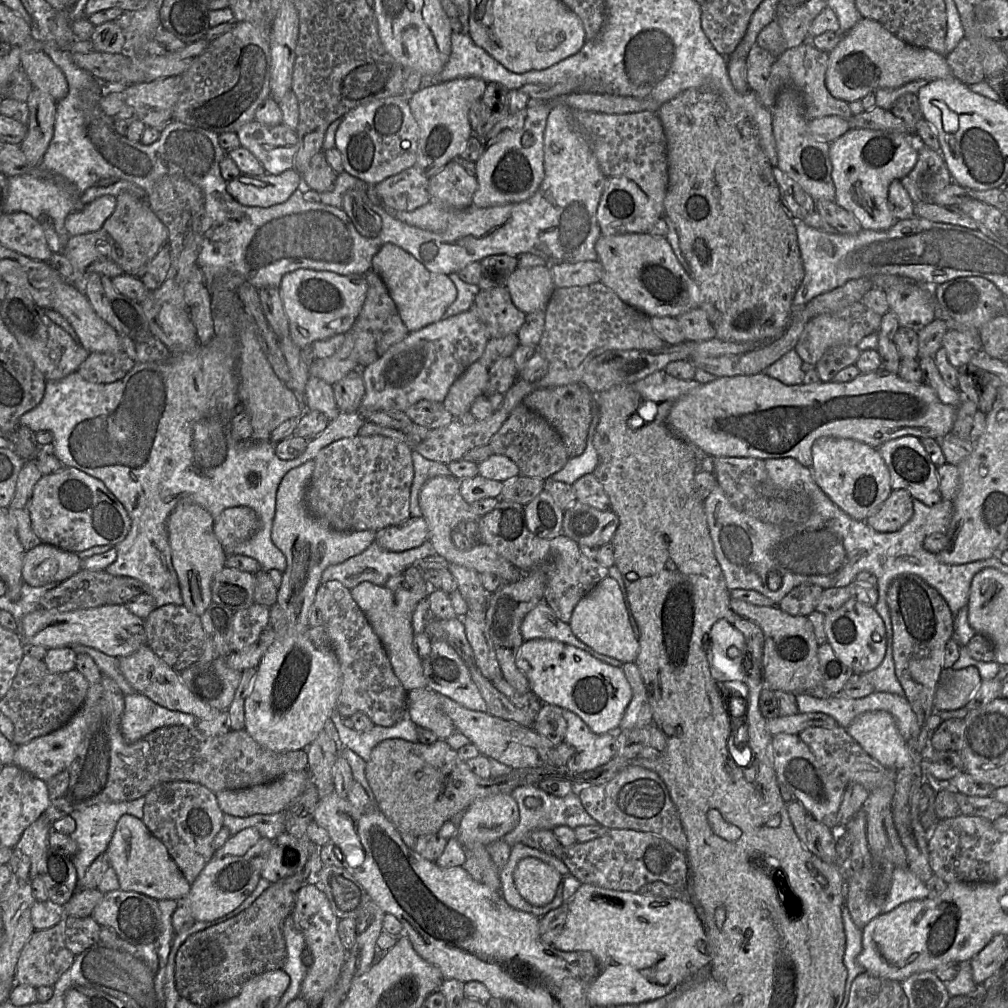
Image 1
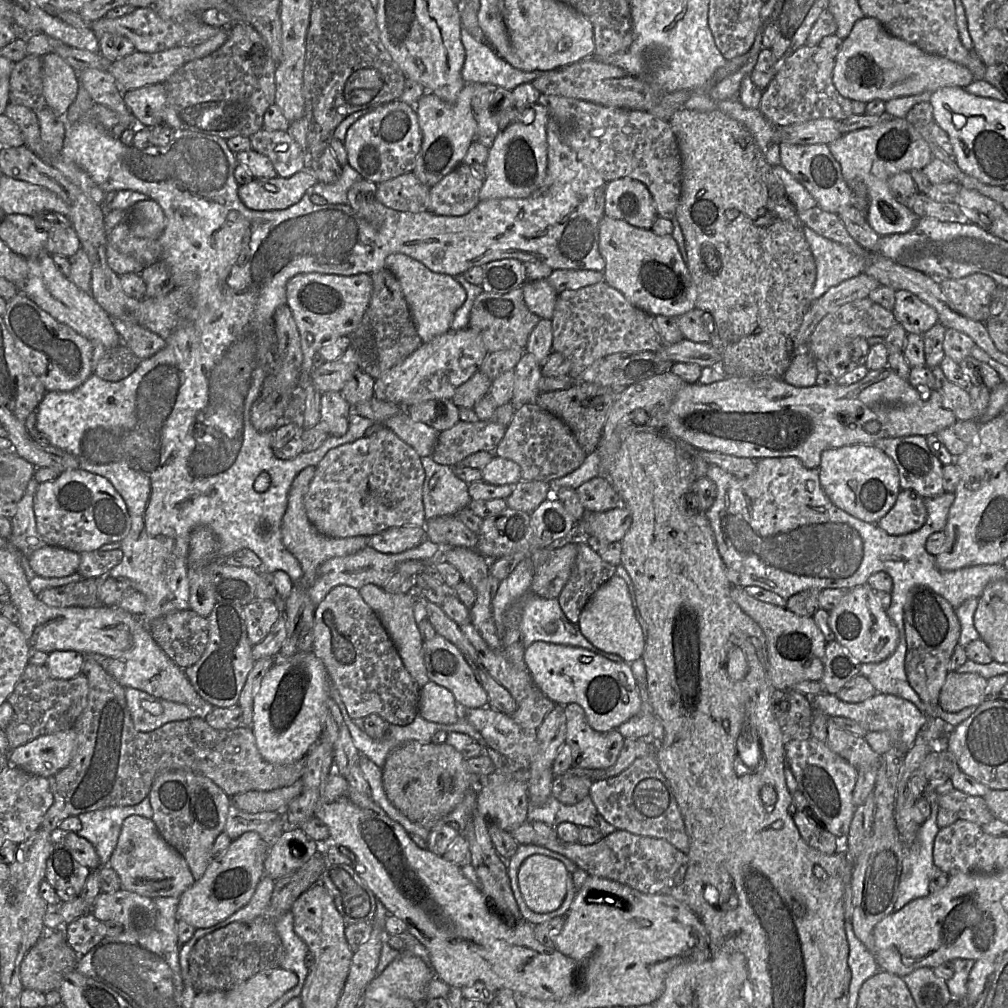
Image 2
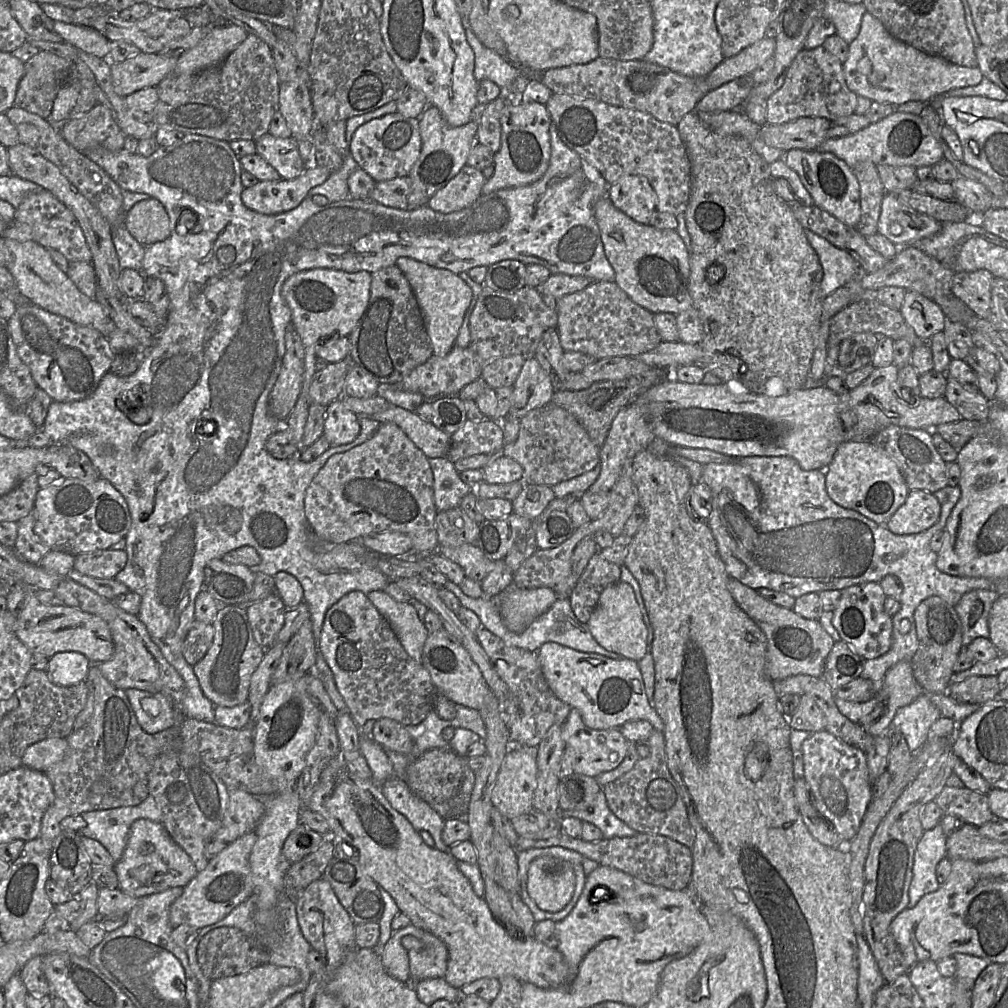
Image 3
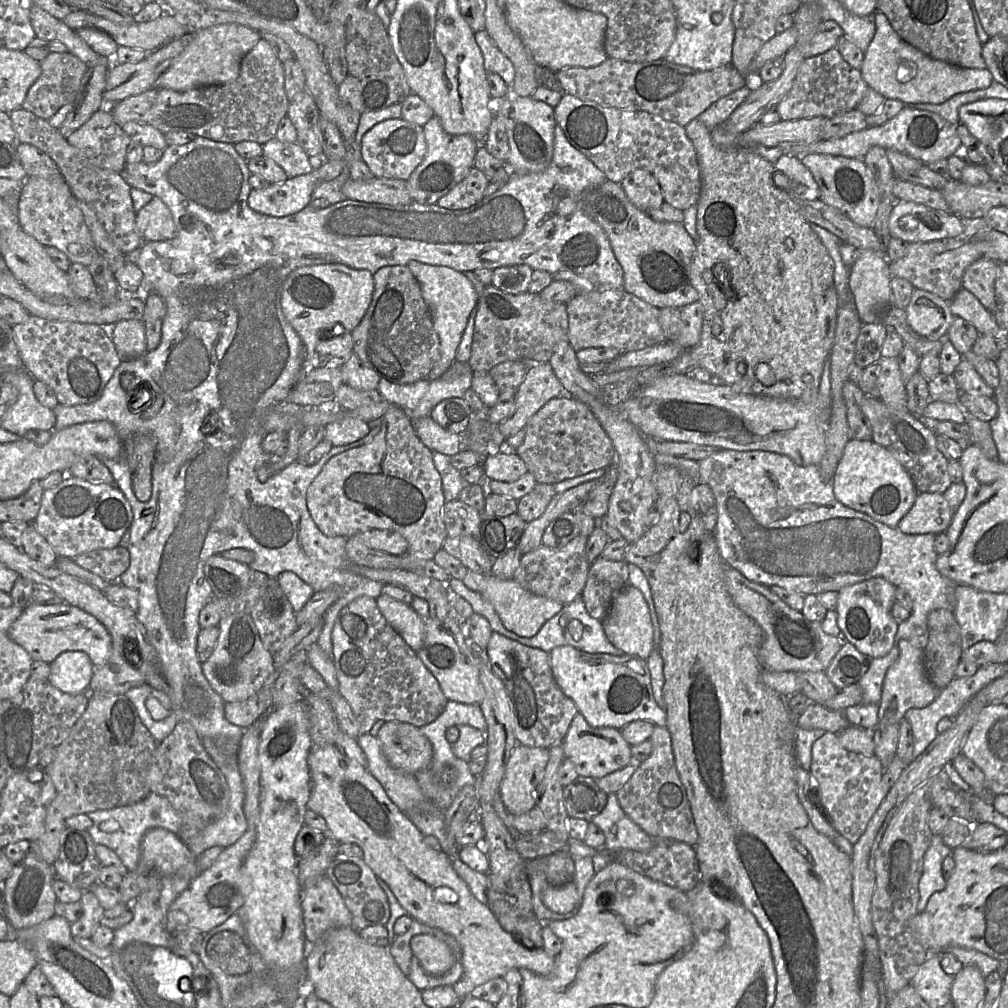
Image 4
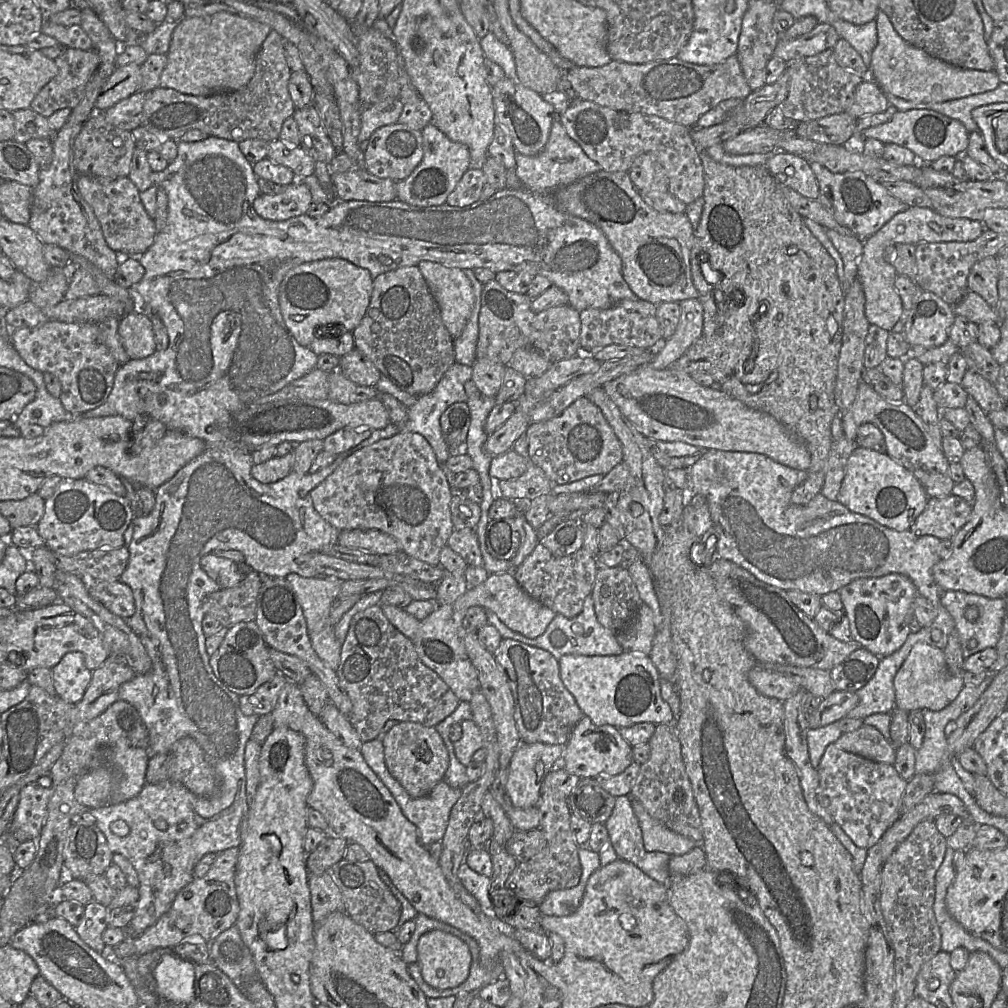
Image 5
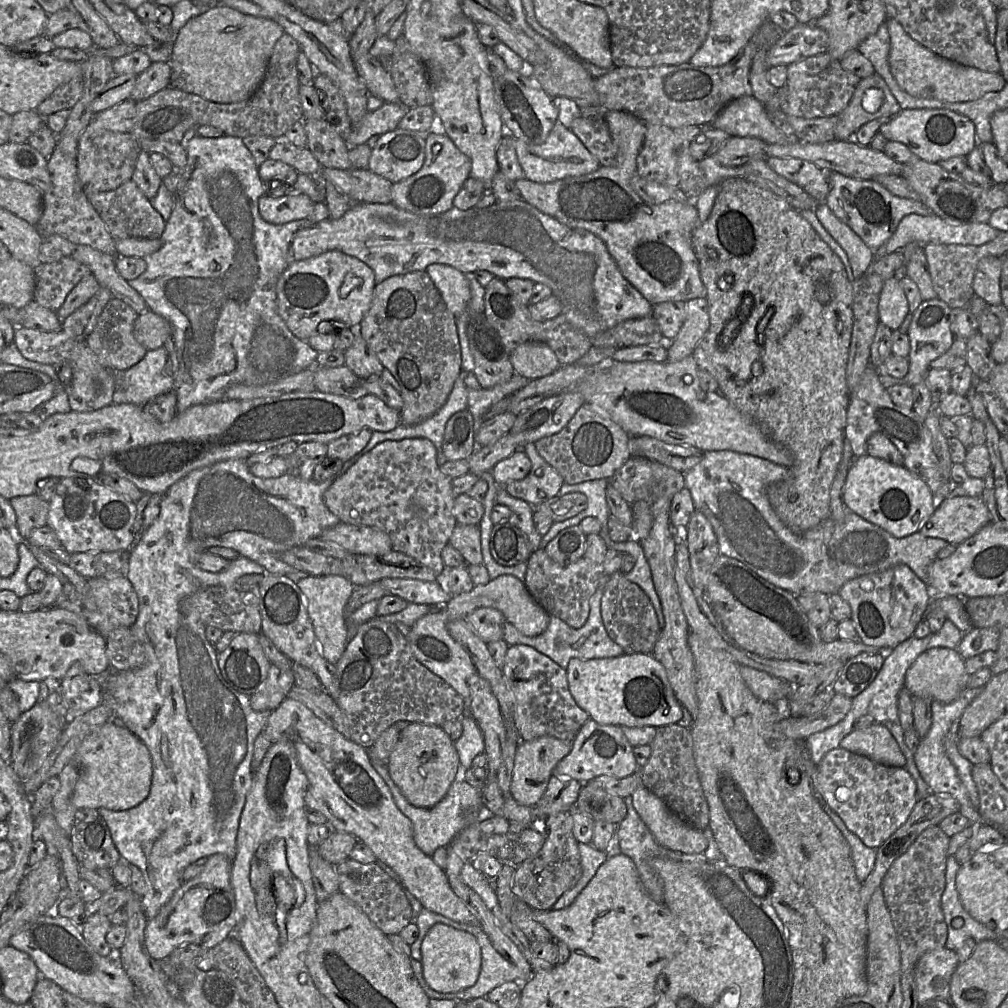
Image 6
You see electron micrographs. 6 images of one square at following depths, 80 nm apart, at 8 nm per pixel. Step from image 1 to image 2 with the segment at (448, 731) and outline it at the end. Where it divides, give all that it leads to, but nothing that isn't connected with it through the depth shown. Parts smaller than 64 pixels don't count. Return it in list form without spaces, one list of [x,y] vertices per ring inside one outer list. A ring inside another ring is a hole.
[[[428,681],[420,689],[418,715],[438,724],[454,724],[460,719],[460,706],[446,688]]]

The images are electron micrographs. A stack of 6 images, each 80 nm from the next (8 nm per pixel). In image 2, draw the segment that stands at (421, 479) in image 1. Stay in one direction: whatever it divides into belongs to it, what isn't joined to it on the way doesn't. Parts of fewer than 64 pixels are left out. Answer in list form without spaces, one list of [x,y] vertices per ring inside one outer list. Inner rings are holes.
[[[430,456],[421,457],[425,471],[423,505],[426,520],[456,515],[471,502],[468,485],[460,480],[451,466],[436,463]]]

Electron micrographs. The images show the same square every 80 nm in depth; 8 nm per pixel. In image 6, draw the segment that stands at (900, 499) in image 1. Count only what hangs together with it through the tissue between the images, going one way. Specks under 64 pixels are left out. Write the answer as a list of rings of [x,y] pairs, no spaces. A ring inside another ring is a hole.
[[[953,495],[938,500],[933,514],[918,532],[958,545],[991,522],[981,497]]]

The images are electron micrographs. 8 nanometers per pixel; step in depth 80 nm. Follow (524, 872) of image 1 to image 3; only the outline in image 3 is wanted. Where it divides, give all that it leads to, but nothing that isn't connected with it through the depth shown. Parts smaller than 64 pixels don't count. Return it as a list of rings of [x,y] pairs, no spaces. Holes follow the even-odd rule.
[[[542,856],[528,869],[527,891],[545,912],[558,912],[571,900],[575,889],[573,865],[562,859]]]

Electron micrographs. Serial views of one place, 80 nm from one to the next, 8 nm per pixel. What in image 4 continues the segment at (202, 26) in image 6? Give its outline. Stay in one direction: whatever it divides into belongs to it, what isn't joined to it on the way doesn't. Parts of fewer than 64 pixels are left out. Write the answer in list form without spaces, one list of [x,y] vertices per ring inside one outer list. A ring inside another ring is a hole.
[[[238,23],[219,24],[194,31],[188,45],[159,76],[155,87],[187,91],[195,87],[233,81],[239,75],[242,58],[260,39],[259,31]]]

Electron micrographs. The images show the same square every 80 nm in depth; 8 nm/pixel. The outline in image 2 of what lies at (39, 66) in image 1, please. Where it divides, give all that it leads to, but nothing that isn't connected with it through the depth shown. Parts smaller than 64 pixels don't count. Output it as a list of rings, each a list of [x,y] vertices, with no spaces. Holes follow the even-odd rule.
[[[47,53],[42,56],[42,73],[47,107],[64,117],[79,89],[78,72],[56,53]]]

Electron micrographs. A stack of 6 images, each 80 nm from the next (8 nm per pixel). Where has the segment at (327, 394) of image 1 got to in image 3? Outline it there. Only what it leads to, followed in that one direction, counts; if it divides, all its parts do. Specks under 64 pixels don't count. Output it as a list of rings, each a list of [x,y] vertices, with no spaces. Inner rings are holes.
[[[341,399],[334,400],[326,406],[323,435],[331,445],[348,444],[360,433],[359,418]]]

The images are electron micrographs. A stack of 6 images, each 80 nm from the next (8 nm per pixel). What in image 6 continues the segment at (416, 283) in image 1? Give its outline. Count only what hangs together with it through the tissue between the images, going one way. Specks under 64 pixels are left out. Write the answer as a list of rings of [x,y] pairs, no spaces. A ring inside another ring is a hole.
[[[430,264],[427,274],[441,293],[448,310],[457,318],[468,306],[470,286],[466,276],[456,268],[446,264]]]

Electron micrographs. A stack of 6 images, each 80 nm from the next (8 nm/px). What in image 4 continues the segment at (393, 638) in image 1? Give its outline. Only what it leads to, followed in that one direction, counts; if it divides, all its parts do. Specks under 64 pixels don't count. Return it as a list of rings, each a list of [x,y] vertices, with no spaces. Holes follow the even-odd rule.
[[[384,594],[378,596],[375,601],[386,621],[417,653],[423,646],[425,621],[410,605],[396,601]]]

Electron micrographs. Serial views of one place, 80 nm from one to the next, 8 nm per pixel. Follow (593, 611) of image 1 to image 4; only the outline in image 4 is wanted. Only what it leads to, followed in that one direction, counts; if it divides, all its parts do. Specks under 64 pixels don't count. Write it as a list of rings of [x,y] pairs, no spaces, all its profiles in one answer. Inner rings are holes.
[[[627,585],[616,593],[609,612],[602,621],[602,626],[607,639],[624,654],[638,656],[646,660],[654,649],[649,607],[642,593],[632,585]]]

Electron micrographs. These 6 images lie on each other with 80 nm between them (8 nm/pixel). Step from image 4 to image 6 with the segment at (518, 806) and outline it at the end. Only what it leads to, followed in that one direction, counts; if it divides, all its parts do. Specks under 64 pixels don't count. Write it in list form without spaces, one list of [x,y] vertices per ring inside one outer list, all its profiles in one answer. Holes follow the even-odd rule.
[[[542,736],[531,741],[521,741],[514,759],[514,768],[510,792],[521,805],[533,807],[544,794],[548,781],[553,775],[556,764],[564,758],[572,748],[572,741],[560,740],[553,736]]]

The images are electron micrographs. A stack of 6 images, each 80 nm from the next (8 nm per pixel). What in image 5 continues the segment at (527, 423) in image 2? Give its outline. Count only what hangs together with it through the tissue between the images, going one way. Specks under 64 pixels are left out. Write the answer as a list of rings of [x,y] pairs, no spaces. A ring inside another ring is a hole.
[[[587,397],[578,398],[559,416],[531,423],[526,435],[530,460],[556,485],[569,484],[593,475],[604,476],[622,463],[619,439],[600,409]]]

